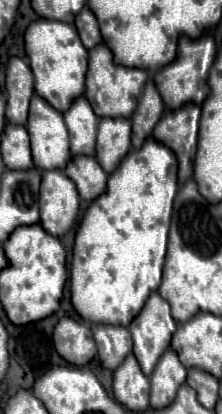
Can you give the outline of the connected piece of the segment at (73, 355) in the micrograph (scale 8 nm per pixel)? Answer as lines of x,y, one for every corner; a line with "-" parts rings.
63,317
53,331
53,345
57,353
71,365
87,365
97,355
89,325

